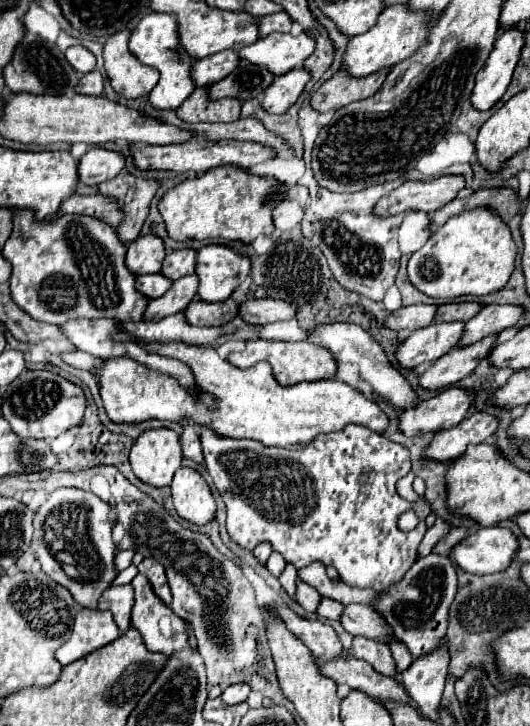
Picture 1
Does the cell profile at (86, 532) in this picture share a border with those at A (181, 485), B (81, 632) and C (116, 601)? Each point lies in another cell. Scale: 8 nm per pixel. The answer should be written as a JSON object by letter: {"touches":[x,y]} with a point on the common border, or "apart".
{"A":"apart","B":{"touches":[87,608]},"C":{"touches":[100,596]}}

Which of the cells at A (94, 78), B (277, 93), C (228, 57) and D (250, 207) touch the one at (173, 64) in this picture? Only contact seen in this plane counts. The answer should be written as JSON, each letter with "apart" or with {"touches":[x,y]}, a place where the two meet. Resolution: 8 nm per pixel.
{"A":"apart","B":"apart","C":{"touches":[189,75]},"D":"apart"}

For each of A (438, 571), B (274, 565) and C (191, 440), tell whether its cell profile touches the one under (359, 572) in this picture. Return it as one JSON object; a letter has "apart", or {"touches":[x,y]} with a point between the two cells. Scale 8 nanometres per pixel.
{"A":{"touches":[401,578]},"B":{"touches":[281,555]},"C":{"touches":[202,450]}}

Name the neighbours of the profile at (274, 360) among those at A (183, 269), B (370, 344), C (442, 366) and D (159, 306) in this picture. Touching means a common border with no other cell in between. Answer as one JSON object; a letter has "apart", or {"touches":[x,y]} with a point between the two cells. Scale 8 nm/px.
{"A":"apart","B":{"touches":[322,346]},"C":"apart","D":"apart"}

